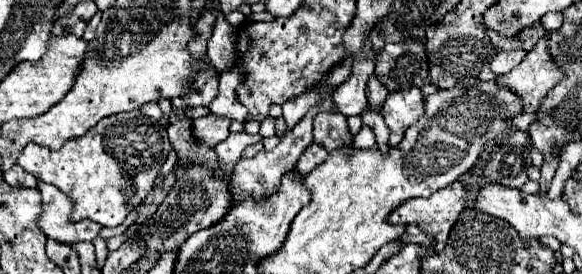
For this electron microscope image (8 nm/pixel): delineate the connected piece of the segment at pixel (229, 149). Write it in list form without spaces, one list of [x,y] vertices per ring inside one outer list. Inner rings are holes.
[[[231,133],[225,141],[215,145],[215,153],[219,159],[219,167],[215,171],[215,177],[229,177],[235,163],[241,159],[241,151],[247,145],[253,145],[261,141],[259,135],[247,135],[247,133]]]

